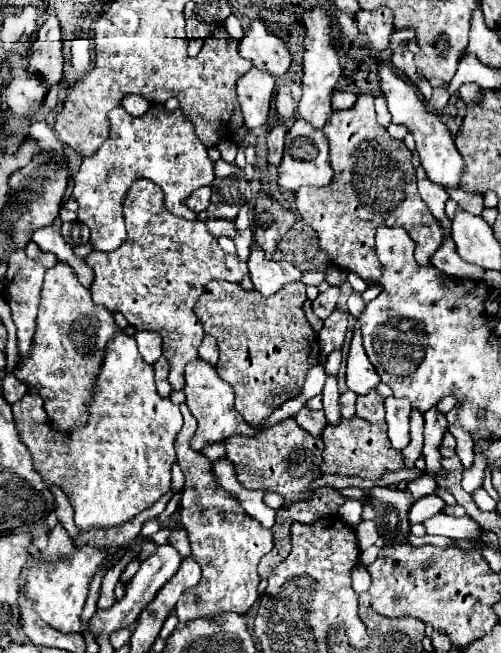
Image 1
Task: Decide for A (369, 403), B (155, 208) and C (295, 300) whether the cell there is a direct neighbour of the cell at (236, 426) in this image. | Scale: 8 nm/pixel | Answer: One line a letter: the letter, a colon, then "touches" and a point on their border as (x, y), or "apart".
A: apart
B: touches (184, 371)
C: touches (234, 402)

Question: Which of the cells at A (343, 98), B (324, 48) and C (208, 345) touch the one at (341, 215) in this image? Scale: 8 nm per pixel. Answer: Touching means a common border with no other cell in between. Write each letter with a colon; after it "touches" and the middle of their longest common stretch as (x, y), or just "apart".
A: touches (348, 108)
B: touches (329, 119)
C: apart

